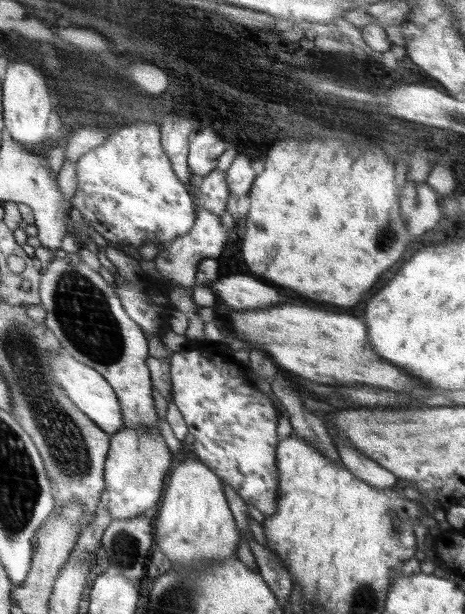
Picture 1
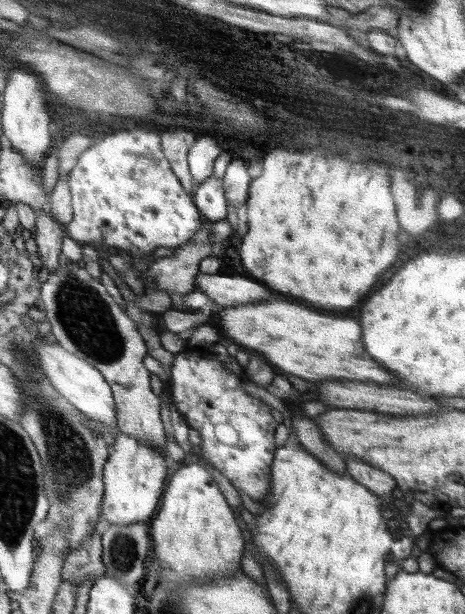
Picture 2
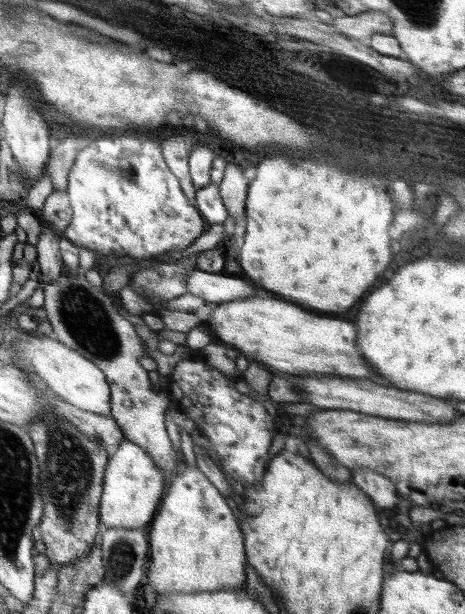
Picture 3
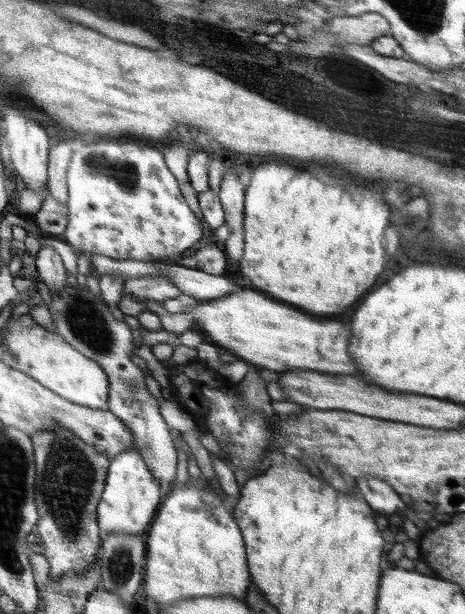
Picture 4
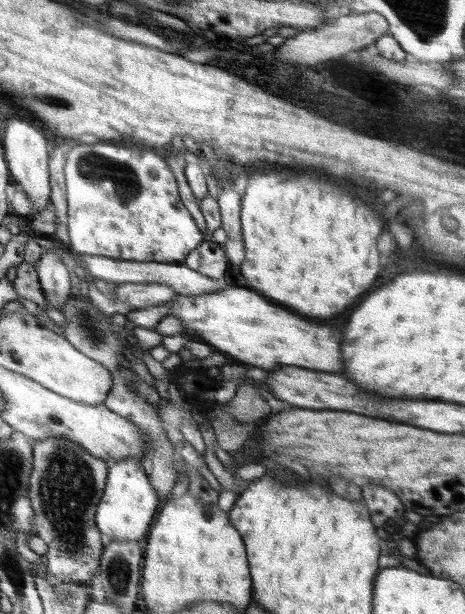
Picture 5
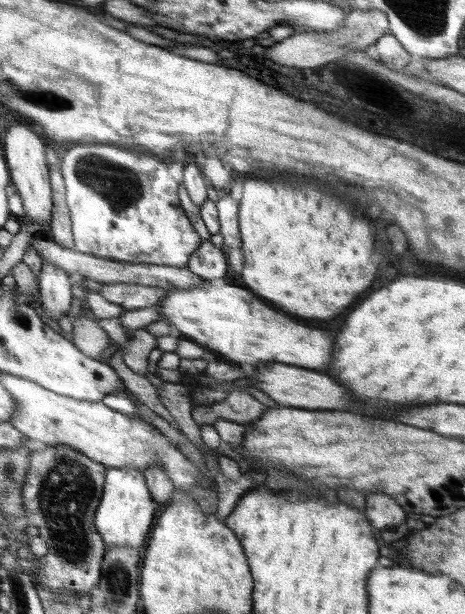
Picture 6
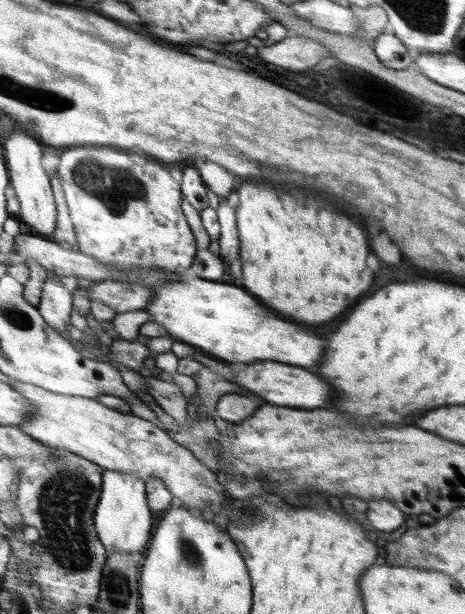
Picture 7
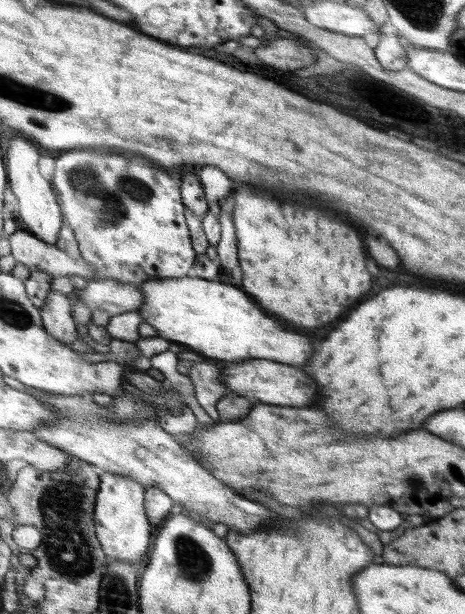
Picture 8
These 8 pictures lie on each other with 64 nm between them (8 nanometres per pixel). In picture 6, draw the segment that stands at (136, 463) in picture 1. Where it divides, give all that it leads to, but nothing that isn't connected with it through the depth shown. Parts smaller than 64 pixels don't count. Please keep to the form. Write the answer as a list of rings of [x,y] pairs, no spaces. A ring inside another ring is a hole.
[[[110,468],[105,476],[105,492],[101,507],[97,512],[97,527],[102,533],[105,548],[113,546],[142,546],[152,522],[154,522],[154,508],[152,493],[149,491],[148,481],[143,473],[136,468]]]

